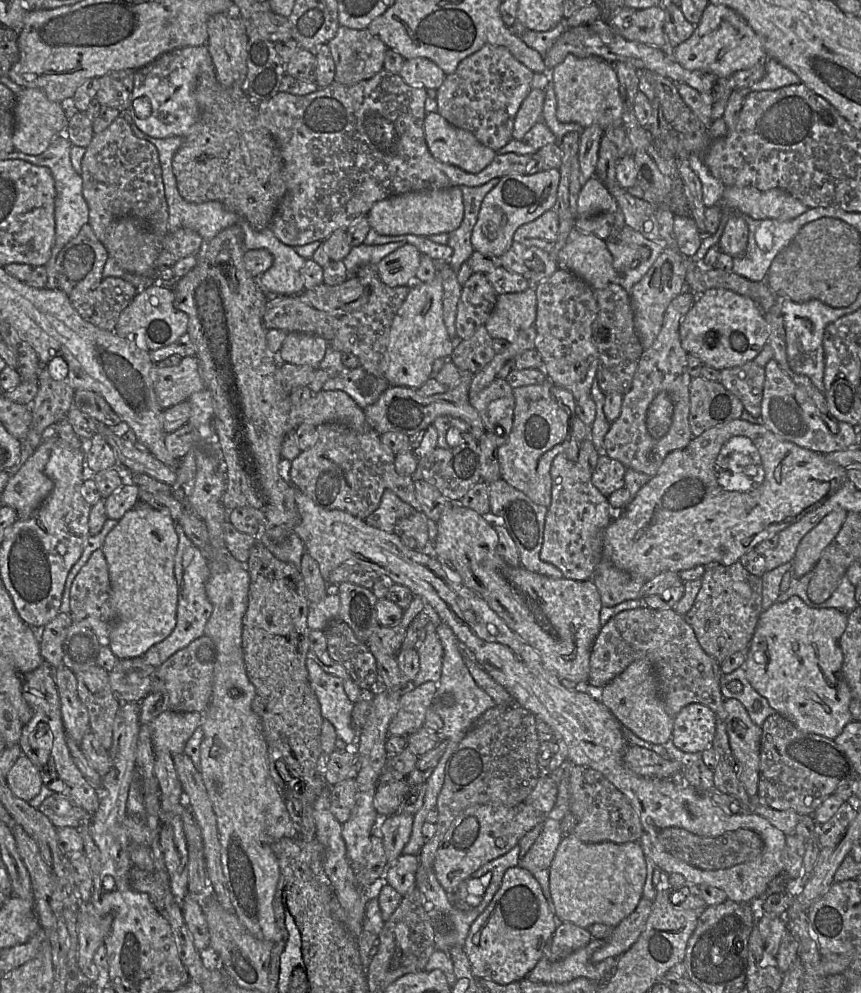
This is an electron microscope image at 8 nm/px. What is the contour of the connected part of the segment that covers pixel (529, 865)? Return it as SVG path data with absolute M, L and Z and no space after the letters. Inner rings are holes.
M546 816L542 830L518 866L530 873L549 869L555 852L563 838L559 821Z

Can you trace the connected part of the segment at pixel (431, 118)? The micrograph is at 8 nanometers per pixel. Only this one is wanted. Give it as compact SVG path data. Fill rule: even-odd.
M438 112L426 114L424 133L436 159L469 173L481 172L496 156L496 151L482 144L472 132L452 125Z

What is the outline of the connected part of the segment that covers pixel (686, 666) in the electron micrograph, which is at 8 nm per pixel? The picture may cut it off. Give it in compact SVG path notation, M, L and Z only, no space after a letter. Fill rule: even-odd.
M641 606L625 610L601 627L590 655L589 688L596 691L610 683L636 660L647 659L654 666L666 711L673 718L691 703L708 706L715 714L716 733L713 748L717 753L714 791L734 796L743 811L754 812L754 805L738 778L727 733L727 713L720 689L721 664L701 648L692 627L674 609L658 610Z

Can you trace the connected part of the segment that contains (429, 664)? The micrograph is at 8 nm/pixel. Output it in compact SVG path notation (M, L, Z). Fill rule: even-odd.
M433 623L427 624L426 636L423 642L415 646L419 657L420 669L411 687L417 687L425 682L437 683L442 674L443 646L437 635L437 626Z

